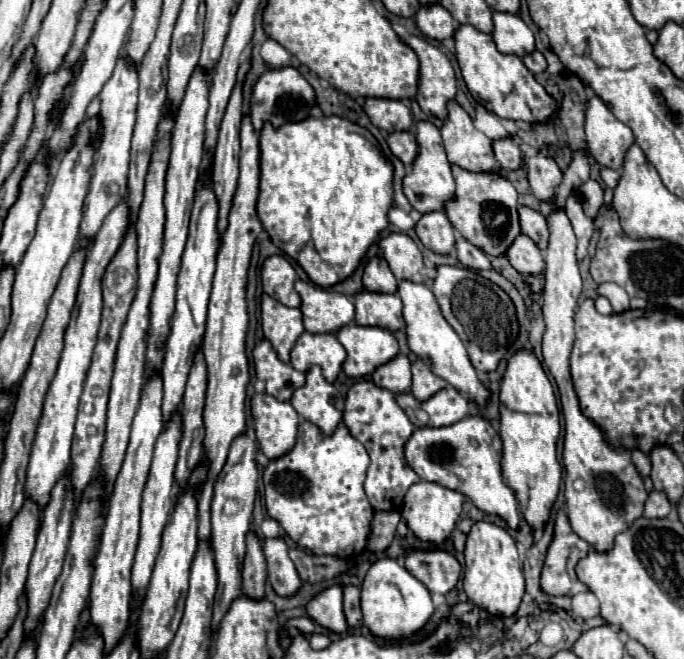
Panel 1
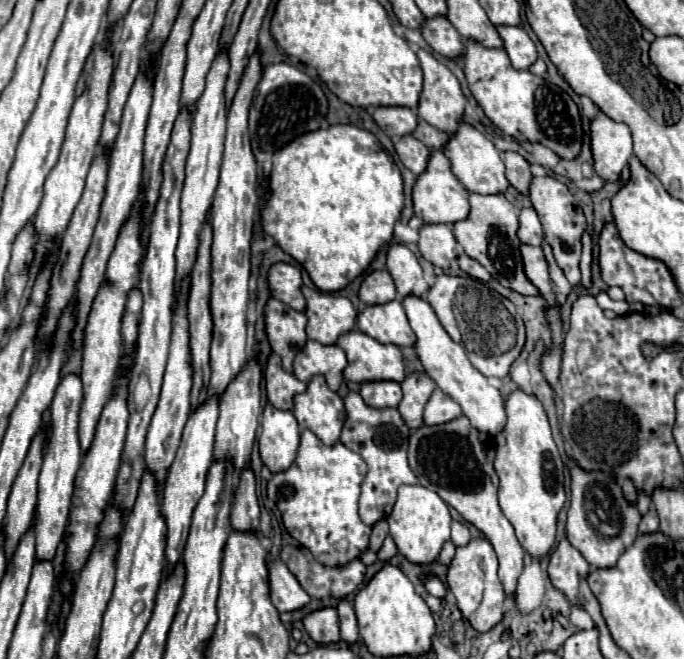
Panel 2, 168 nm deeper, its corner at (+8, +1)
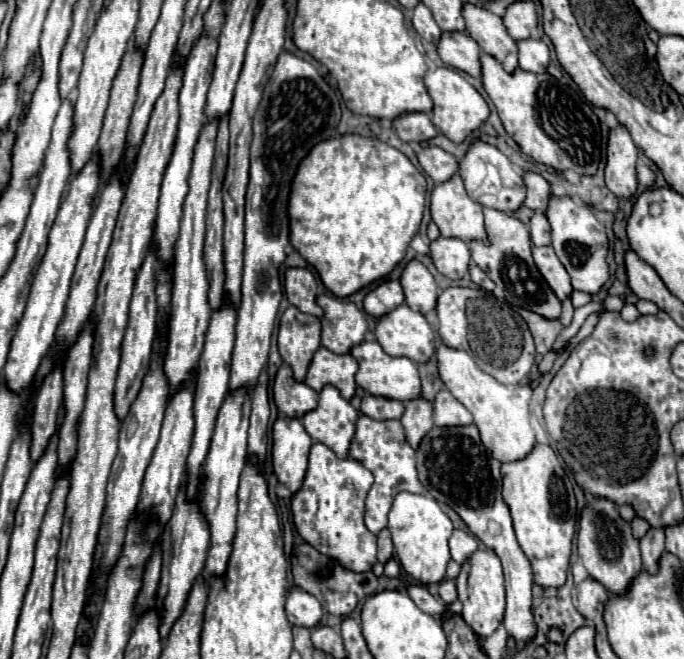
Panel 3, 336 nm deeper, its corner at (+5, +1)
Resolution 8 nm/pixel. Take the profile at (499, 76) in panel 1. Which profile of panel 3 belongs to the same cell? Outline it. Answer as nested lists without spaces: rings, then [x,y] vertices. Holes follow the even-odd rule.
[[[481,53],[481,81],[505,131],[525,155],[559,171],[573,169],[579,175],[593,175],[597,171],[601,159],[599,119],[577,89],[559,83],[549,73],[527,73],[519,67],[507,73],[503,65],[487,53]]]

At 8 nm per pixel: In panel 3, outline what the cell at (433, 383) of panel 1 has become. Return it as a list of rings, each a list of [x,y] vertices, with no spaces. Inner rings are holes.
[[[425,397],[405,401],[405,413],[401,417],[407,441],[415,449],[423,435],[433,427],[433,403]]]

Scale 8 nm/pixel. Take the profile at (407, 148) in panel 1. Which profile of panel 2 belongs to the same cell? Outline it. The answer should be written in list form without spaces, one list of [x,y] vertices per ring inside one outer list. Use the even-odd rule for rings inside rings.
[[[406,135],[406,137],[396,139],[394,145],[396,145],[396,153],[398,153],[400,161],[414,175],[420,175],[420,173],[426,171],[426,165],[428,165],[428,159],[430,159],[430,149],[422,141],[418,141],[412,135]]]

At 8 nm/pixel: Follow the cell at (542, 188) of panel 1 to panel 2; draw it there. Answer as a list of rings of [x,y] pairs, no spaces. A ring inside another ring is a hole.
[[[534,177],[532,185],[530,185],[530,201],[532,201],[532,207],[536,209],[536,213],[540,215],[540,223],[544,227],[546,241],[552,247],[558,267],[564,271],[570,285],[578,285],[580,283],[578,263],[580,263],[580,255],[582,255],[580,239],[588,227],[588,221],[586,221],[582,209],[578,207],[578,203],[576,203],[574,195],[568,191],[568,187],[554,177]]]

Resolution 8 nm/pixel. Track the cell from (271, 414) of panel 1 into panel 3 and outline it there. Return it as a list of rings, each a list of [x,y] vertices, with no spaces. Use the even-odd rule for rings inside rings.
[[[279,417],[273,423],[273,471],[279,483],[287,485],[295,493],[307,471],[307,455],[313,439],[303,429],[299,419]]]

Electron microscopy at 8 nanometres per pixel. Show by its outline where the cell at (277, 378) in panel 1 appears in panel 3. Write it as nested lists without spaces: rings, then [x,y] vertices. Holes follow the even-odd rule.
[[[283,363],[273,381],[273,401],[281,415],[301,419],[307,411],[317,407],[319,393],[305,383],[293,379],[293,371]]]

